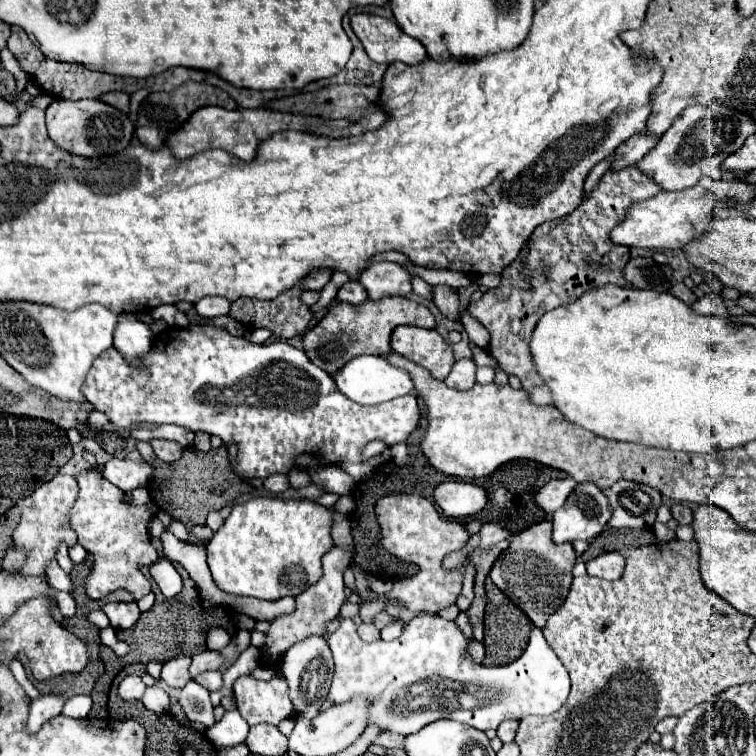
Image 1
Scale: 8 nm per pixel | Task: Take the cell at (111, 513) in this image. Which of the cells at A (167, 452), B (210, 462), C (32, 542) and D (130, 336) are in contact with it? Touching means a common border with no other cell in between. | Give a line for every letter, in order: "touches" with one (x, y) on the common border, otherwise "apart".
A: apart
B: touches (155, 503)
C: touches (69, 510)
D: apart

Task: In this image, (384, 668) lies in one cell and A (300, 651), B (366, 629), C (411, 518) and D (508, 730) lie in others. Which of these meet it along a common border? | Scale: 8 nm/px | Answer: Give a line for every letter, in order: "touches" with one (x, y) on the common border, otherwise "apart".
A: touches (333, 665)
B: touches (363, 639)
C: touches (427, 613)
D: touches (506, 720)

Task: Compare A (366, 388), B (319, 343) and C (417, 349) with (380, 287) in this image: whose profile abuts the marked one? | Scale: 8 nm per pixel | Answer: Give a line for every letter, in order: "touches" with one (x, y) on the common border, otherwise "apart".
A: apart
B: touches (388, 295)
C: apart

